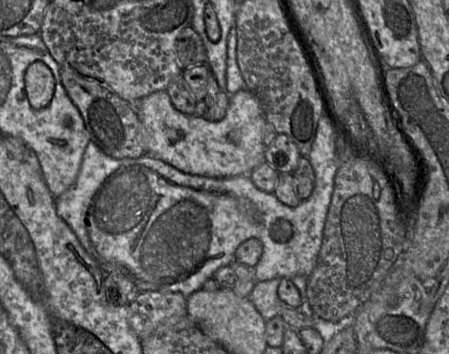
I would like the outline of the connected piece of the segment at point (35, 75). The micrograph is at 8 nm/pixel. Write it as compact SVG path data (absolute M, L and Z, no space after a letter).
M41 61L33 62L25 72L25 90L31 106L40 109L53 99L55 78L50 68Z

